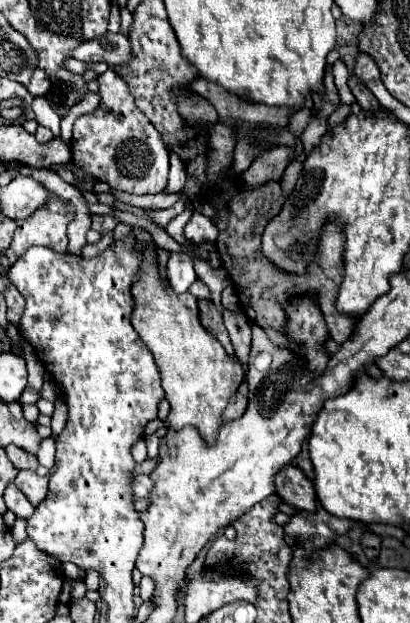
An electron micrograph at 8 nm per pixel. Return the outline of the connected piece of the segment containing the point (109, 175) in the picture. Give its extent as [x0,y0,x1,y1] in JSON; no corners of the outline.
[71,69,169,195]

